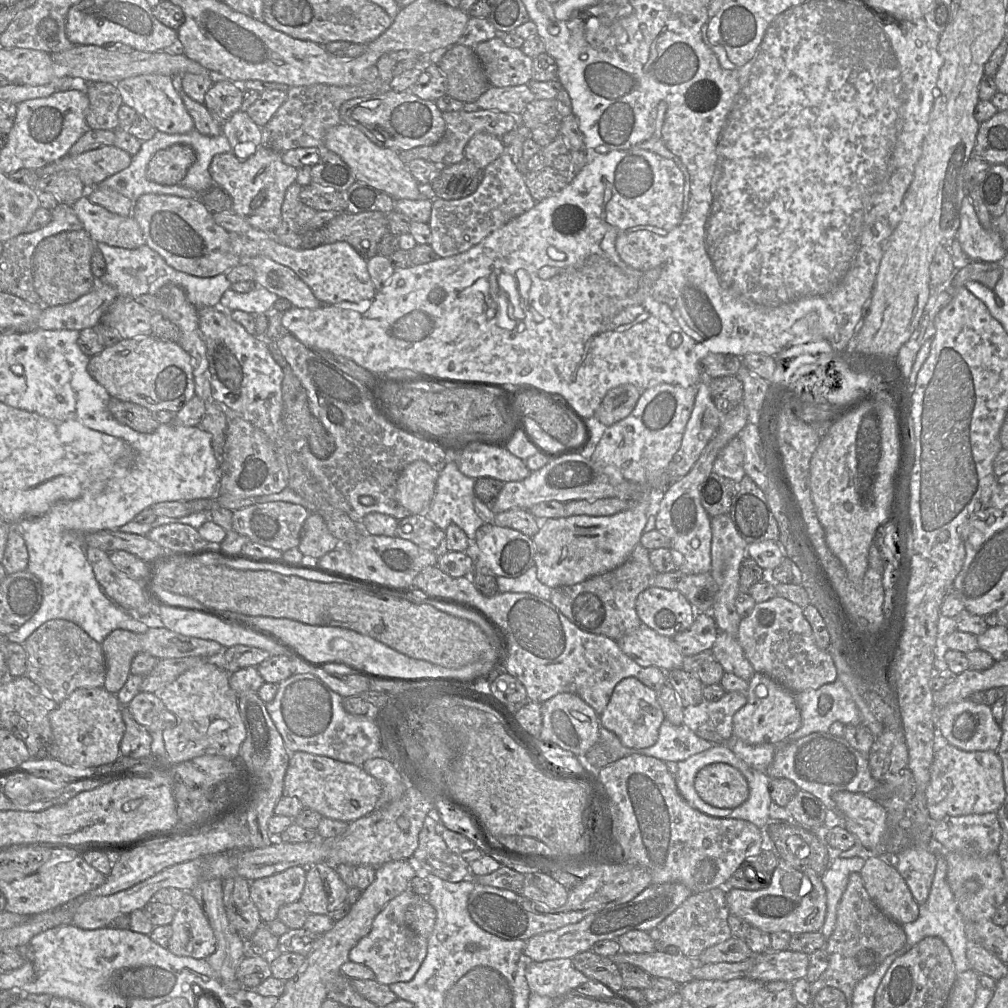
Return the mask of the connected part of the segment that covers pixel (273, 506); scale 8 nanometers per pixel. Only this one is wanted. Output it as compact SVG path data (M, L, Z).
M275 501L267 503L256 503L233 512L232 527L233 530L241 535L246 536L249 541L268 546L281 552L289 550L294 547L298 547L301 537L303 524L310 512L301 505L293 504L284 501Z

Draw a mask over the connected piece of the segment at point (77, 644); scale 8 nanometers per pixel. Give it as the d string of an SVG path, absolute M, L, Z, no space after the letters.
M65 619L48 620L23 643L27 653L26 676L57 704L78 688L102 688L106 661L101 645L77 624Z

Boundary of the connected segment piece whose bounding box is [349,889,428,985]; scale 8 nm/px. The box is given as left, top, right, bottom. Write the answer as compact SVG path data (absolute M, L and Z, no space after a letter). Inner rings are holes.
M408 889L389 901L375 917L371 931L349 952L349 960L368 966L380 983L411 980L427 955L428 939L415 933L406 922L406 912L418 896L421 895Z

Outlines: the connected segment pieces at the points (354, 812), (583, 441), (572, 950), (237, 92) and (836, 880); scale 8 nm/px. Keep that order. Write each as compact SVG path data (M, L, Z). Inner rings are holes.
M303 751L290 754L283 795L297 797L304 808L314 810L324 818L351 822L366 816L376 808L381 792L380 783L361 766Z
M534 391L520 393L515 400L523 416L525 431L529 439L547 455L561 456L569 451L585 449L590 438L584 424L569 409Z
M681 883L651 884L627 902L610 903L579 922L530 937L525 940L525 954L532 961L571 959L581 952L591 950L598 941L617 940L619 936L631 930L649 932L676 910L691 894L692 892Z
M217 78L205 94L204 105L215 121L223 124L235 112L239 111L242 102L243 87L225 78Z
M837 857L831 861L827 870L820 876L827 897L826 917L820 930L825 938L828 939L834 930L838 904L847 886L849 875L853 872L860 873L864 864L865 860L859 857Z

